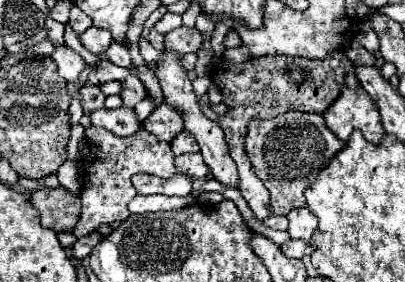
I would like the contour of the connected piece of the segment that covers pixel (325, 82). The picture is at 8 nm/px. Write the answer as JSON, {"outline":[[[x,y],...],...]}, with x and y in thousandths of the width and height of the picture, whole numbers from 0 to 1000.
{"outline":[[[815,188],[800,209],[756,209],[756,202],[711,202],[711,195],[677,195],[677,202],[622,202],[602,223],[573,223],[543,209],[528,245],[519,252],[528,294],[548,330],[548,365],[568,379],[558,408],[543,415],[543,450],[558,472],[558,507],[568,521],[568,550],[588,585],[593,613],[593,684],[627,748],[632,777],[647,784],[667,755],[662,741],[662,670],[652,649],[622,613],[622,585],[612,550],[602,543],[602,479],[612,472],[612,436],[622,422],[677,422],[711,394],[765,394],[765,401],[800,401],[810,372],[840,337],[849,309],[889,309],[879,287],[869,216],[844,188]]]}

